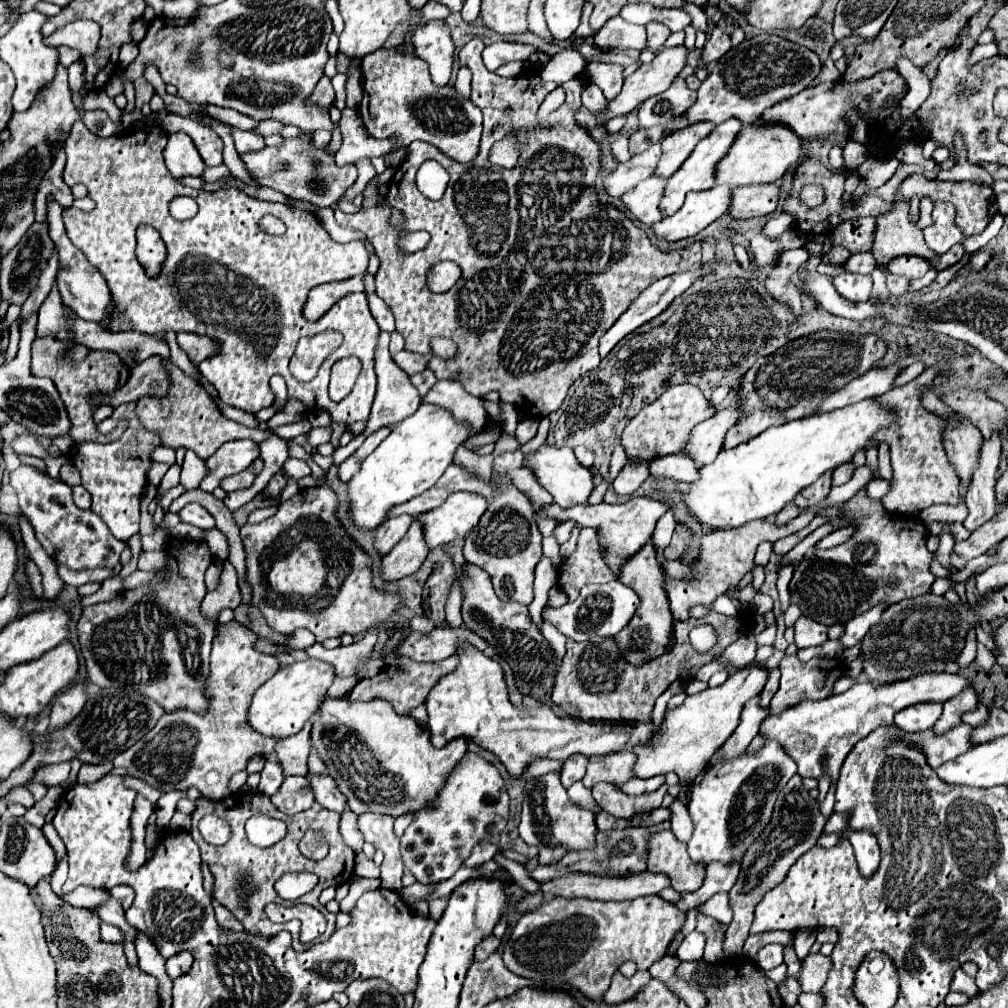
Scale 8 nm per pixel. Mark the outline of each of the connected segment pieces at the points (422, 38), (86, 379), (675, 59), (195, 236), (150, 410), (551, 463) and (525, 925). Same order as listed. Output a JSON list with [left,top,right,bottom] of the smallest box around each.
[[397,20,453,86],[31,336,129,444],[597,46,687,126],[63,120,381,422],[136,362,273,460],[523,444,593,508],[503,896,685,1000]]

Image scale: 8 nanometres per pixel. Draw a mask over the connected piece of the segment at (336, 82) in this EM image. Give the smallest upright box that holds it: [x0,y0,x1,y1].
[331,74,347,110]

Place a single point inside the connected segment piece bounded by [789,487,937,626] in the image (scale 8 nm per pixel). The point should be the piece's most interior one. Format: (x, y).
(886, 561)

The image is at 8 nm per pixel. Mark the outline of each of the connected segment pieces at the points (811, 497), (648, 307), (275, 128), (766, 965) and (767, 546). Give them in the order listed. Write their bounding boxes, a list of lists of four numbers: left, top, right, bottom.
[[795,469,834,508],[599,266,707,358],[255,120,283,136],[753,944,783,970],[755,542,771,566]]

